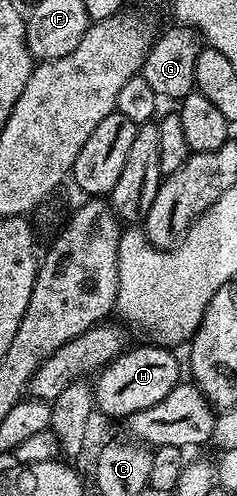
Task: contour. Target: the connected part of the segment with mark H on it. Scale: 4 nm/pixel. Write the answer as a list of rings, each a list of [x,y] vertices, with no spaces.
[[[146,345],[136,350],[124,349],[123,353],[99,371],[93,382],[94,405],[99,414],[101,412],[111,418],[126,420],[145,408],[153,408],[153,404],[165,400],[165,396],[169,396],[169,392],[179,385],[179,362],[171,355],[174,353],[166,346]]]

